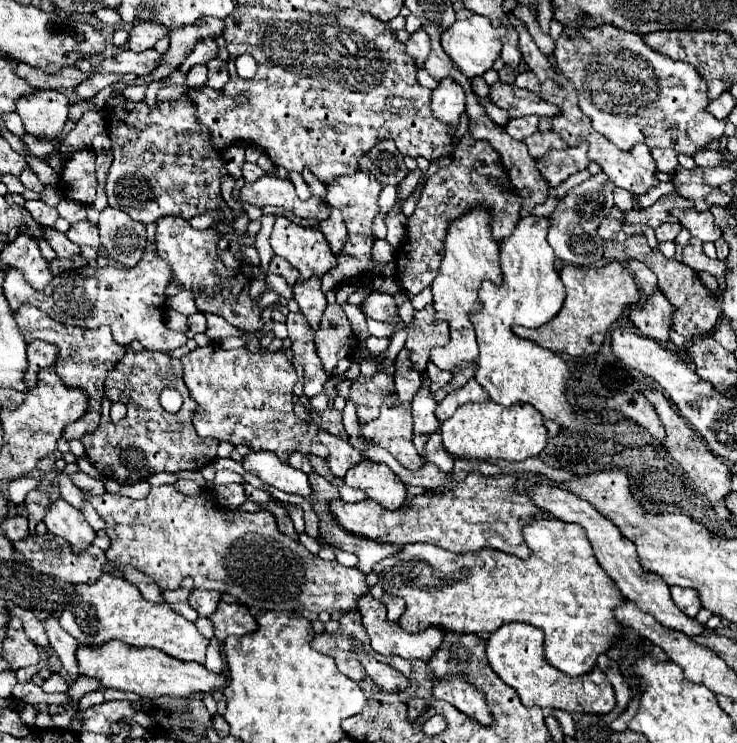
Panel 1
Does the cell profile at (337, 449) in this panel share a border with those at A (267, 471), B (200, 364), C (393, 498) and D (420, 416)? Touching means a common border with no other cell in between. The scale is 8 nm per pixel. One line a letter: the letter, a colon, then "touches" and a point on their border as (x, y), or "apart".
A: apart
B: touches (323, 444)
C: touches (354, 465)
D: apart

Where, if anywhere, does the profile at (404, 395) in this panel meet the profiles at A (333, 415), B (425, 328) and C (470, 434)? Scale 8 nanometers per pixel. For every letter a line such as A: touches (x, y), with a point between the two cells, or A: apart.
A: apart
B: touches (412, 362)
C: apart

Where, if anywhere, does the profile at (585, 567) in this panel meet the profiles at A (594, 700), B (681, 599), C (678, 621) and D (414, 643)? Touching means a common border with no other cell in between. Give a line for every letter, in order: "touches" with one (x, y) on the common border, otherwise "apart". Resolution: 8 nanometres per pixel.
A: touches (544, 647)
B: apart
C: touches (593, 551)
D: touches (422, 630)

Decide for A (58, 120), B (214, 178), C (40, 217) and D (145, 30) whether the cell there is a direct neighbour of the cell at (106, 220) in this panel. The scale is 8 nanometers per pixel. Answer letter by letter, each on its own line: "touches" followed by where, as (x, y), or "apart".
A: apart
B: touches (126, 213)
C: apart
D: apart

